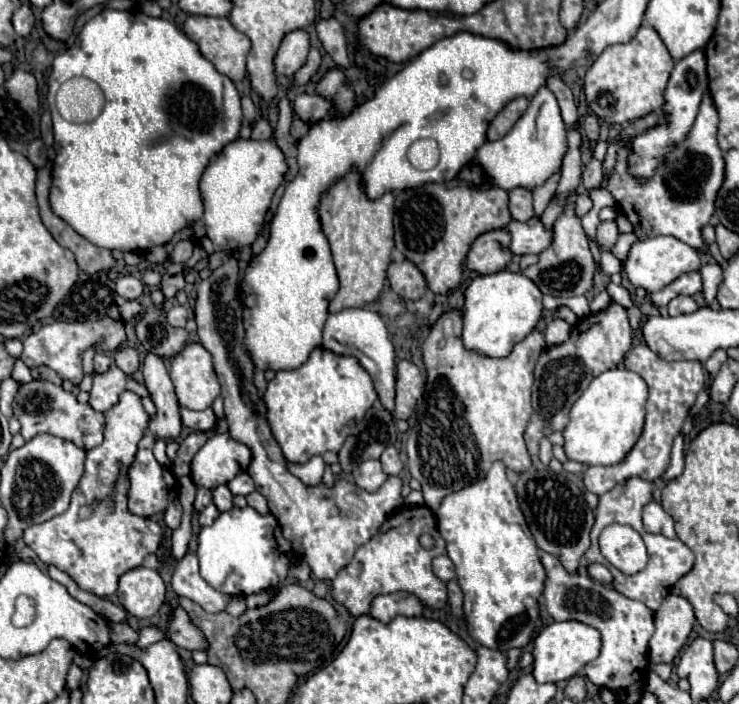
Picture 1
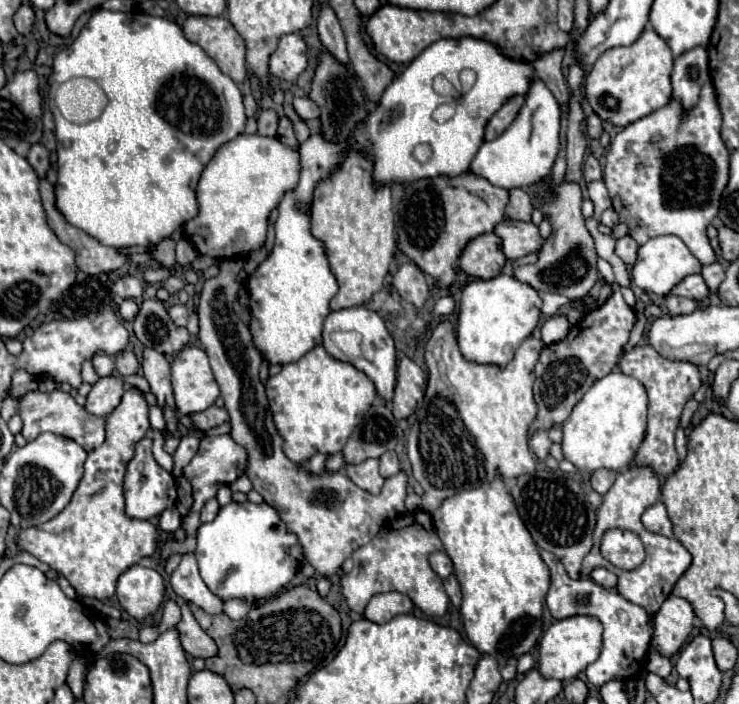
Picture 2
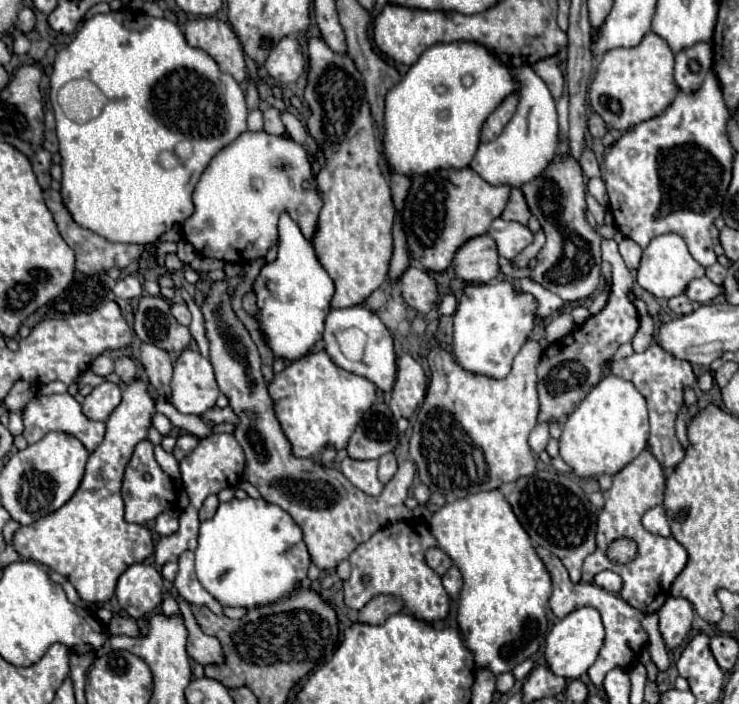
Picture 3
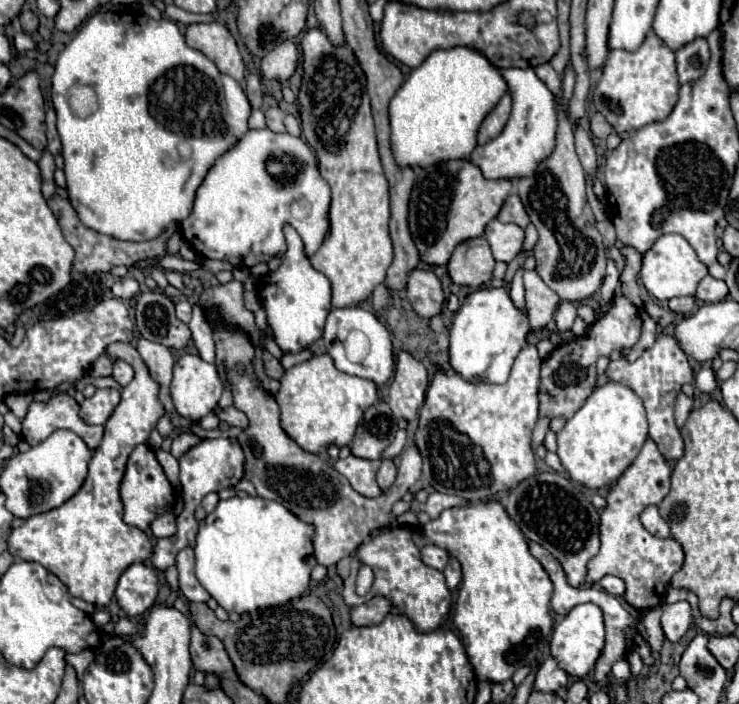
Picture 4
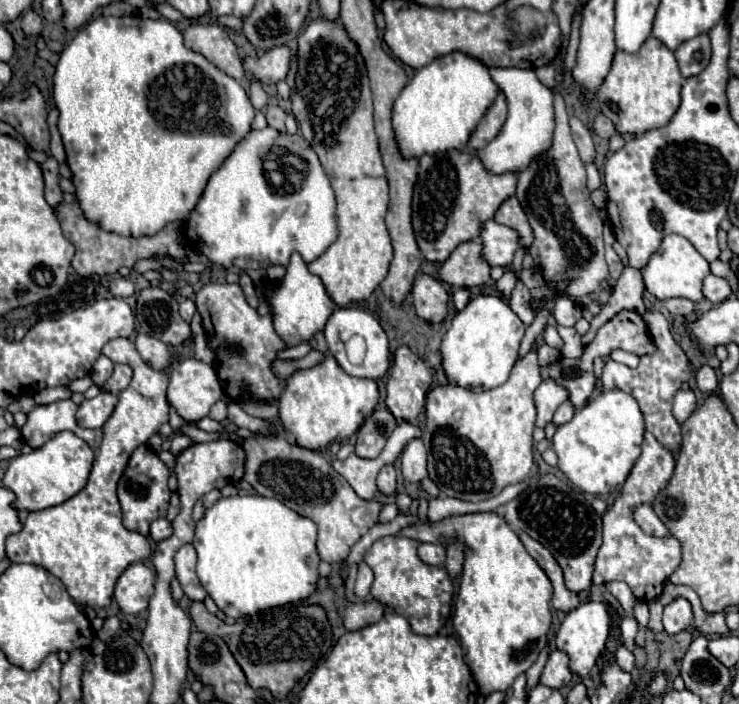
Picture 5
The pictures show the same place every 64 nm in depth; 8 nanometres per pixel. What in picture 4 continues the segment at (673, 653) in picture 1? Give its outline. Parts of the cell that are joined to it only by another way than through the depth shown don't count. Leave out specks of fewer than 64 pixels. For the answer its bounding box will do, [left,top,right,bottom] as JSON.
[662,600,692,642]

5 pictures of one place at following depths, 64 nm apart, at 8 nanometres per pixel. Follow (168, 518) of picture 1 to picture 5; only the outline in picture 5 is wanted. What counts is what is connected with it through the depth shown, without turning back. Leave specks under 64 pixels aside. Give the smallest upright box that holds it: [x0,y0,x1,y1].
[150,518,172,542]

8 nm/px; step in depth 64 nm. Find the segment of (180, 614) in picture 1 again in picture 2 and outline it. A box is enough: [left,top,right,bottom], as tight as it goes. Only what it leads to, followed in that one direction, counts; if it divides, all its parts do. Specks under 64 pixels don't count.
[176,604,216,658]

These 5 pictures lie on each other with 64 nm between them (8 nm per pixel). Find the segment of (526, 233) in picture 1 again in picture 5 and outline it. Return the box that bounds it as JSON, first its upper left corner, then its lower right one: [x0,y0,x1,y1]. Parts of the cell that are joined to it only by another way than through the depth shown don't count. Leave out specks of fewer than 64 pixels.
[480,220,520,266]

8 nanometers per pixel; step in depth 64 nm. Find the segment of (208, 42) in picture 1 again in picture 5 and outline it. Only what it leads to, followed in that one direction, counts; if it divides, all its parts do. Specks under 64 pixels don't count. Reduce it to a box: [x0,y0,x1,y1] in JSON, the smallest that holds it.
[184,24,244,80]

